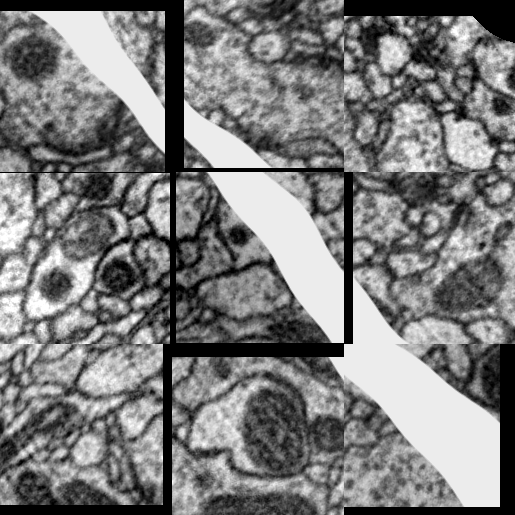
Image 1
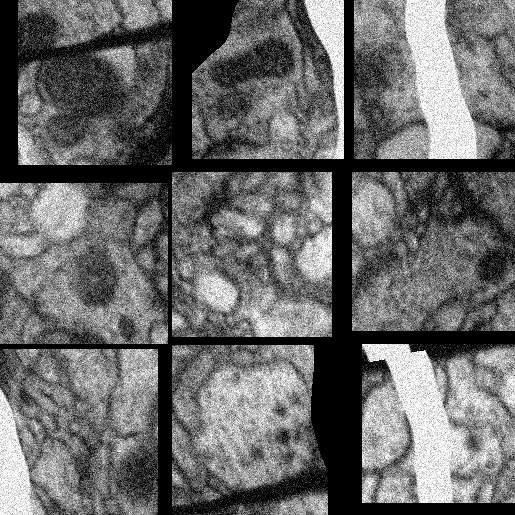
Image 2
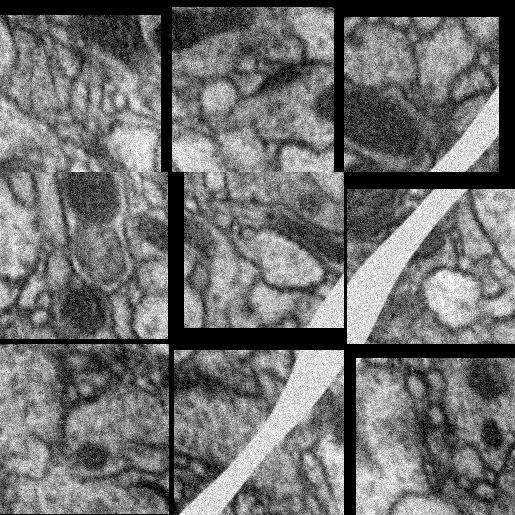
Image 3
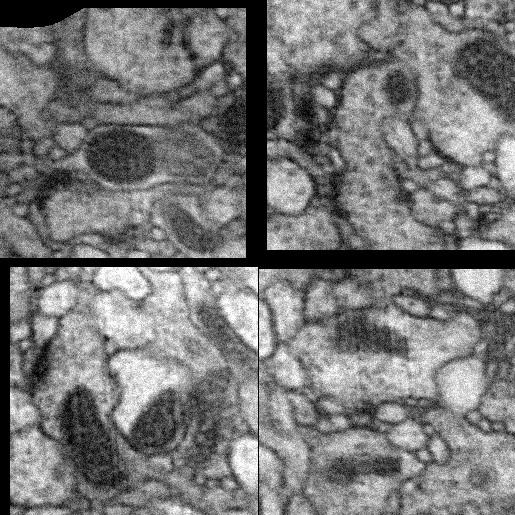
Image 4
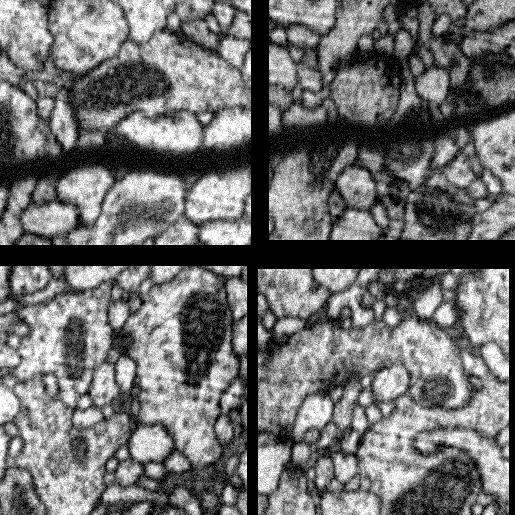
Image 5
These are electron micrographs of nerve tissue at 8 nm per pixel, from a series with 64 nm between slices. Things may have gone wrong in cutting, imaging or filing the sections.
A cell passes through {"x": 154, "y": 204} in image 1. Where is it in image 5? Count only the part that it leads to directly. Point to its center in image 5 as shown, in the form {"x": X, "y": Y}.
{"x": 356, "y": 234}

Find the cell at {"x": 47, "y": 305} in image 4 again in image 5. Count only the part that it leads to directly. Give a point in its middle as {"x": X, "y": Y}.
{"x": 277, "y": 68}

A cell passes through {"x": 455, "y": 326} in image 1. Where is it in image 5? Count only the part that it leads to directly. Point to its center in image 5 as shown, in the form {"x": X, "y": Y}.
{"x": 86, "y": 183}

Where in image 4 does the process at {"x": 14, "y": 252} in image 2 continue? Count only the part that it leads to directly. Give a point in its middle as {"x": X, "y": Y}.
{"x": 271, "y": 507}

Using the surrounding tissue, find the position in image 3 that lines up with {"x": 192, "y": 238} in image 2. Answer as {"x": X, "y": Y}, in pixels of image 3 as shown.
{"x": 276, "y": 496}

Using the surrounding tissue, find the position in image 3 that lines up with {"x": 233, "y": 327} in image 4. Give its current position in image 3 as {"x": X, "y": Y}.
{"x": 291, "y": 242}

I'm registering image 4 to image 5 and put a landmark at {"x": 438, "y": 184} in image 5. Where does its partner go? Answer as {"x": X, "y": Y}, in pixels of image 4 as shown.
{"x": 218, "y": 122}

